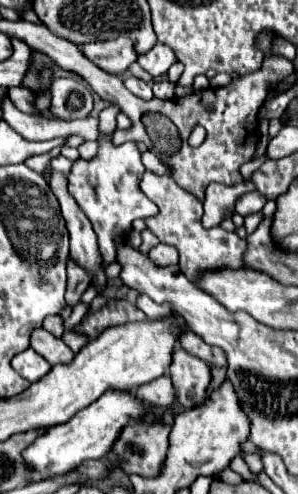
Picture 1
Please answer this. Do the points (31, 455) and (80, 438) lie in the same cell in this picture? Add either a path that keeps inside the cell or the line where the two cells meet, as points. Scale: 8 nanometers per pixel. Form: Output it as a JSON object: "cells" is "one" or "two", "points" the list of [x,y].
{"cells":"one","points":[[75,436]]}

